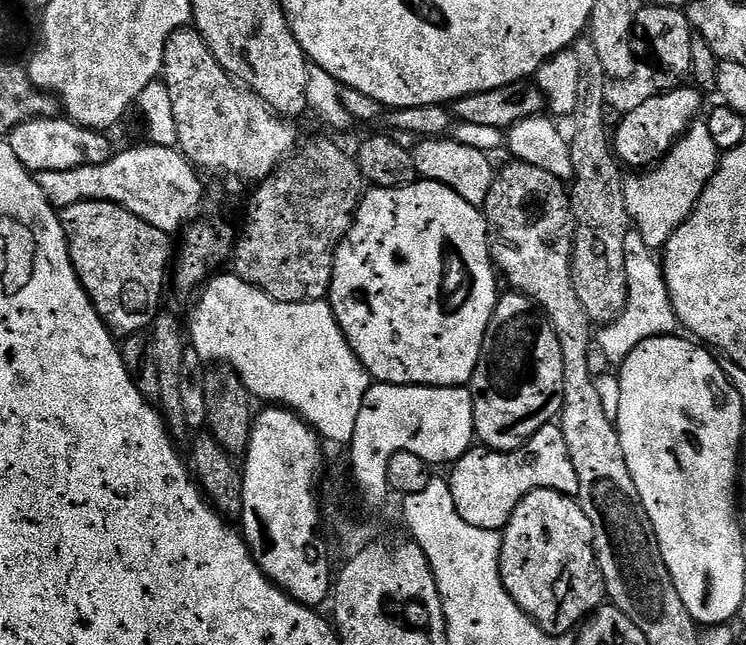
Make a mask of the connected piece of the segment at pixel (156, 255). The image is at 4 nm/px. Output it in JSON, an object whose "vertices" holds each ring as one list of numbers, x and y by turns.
{"vertices":[[83,200,63,209,60,220,64,224,64,239,68,242,68,253,76,277,80,279,80,285,87,290,92,305,104,319,104,325,124,338,151,329,162,311,160,299,164,296,164,275,167,272,169,275,170,272,169,237,166,233,142,222,142,218,130,214,130,210,122,206,97,200]]}

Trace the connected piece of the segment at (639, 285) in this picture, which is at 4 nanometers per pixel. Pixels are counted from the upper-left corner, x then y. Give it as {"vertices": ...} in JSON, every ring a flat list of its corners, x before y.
{"vertices":[[630,230,626,234,626,278,628,279,628,297,626,306,617,320,605,324,595,333,595,347,606,354,609,365,619,366,624,363,635,348,655,336,667,336,675,333,678,321,674,306,670,302,668,287,664,281,664,269,661,261,654,257,653,249,642,242,640,233]]}

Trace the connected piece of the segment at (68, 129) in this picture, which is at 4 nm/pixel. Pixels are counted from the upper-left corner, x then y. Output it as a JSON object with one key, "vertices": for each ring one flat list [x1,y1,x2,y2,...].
{"vertices":[[67,118,22,122,22,126,18,126,13,132,9,132,6,137,9,146,14,150,14,154,18,154,18,162,22,162,22,166,26,166,29,172,33,174,49,172,50,170,70,170,83,164,106,162,114,155,114,147,112,148,111,142,107,140,108,138,103,132,83,128,80,124,75,124,74,121]]}

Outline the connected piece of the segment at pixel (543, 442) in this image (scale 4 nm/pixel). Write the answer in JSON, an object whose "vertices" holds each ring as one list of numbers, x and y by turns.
{"vertices":[[553,422,542,426,542,430,535,432,521,448,513,452,476,451,469,450,463,458,456,461,450,468,454,506,458,510,458,514,462,518,466,518,466,522,470,522,470,526,500,532,510,522,518,502,522,502,522,498,526,498,526,494,530,494,539,488,554,490,570,497,575,497,579,493,578,474,574,470,574,462,570,462,570,450,566,450,566,438,562,434,559,423]]}

